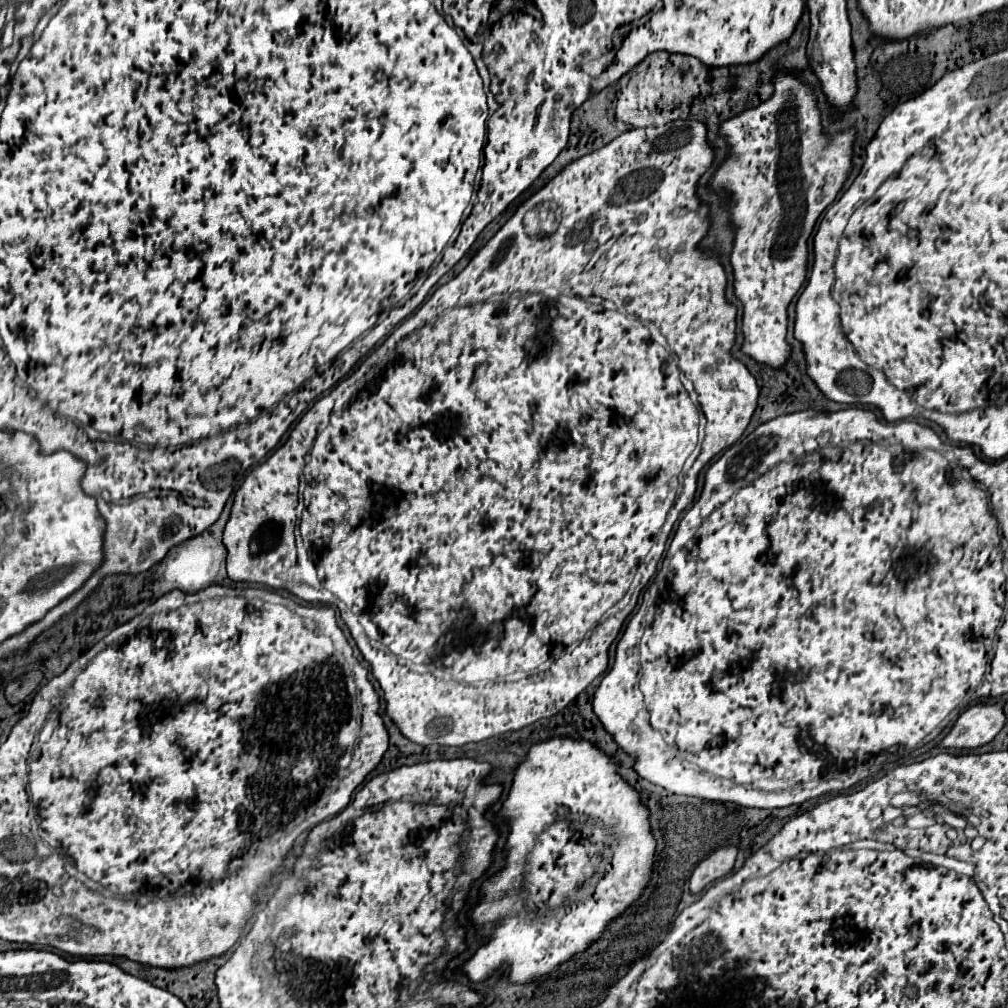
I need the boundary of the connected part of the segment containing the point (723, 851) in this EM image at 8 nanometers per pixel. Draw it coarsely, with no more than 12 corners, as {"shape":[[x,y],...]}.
{"shape":[[737,847],[717,849],[695,867],[691,891],[729,875]]}

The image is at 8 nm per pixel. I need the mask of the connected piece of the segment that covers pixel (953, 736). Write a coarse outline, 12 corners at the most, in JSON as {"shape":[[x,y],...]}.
{"shape":[[1003,705],[963,711],[939,747],[975,749],[1005,723]]}

